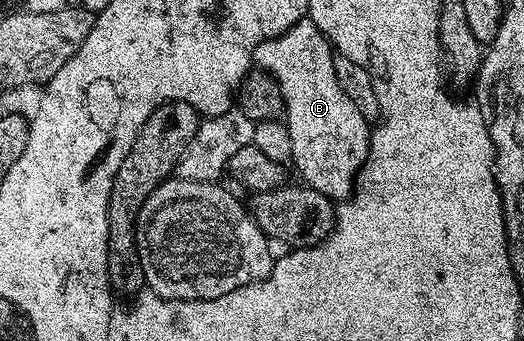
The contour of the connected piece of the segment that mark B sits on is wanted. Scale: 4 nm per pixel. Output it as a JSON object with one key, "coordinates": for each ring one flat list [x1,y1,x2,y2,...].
{"coordinates":[[308,17,285,29,285,33,257,45,253,63,258,70,270,73,275,84,281,89,285,122,291,142,290,162,295,163,299,170,299,175,303,178,300,180,306,186,328,195,332,201,342,201,351,198,351,193,355,190,355,179,363,168,363,162,367,160,372,128,368,119,361,117,361,109,357,109,357,105,353,105,353,101,345,97,341,85,337,85,337,73,333,73,335,54,330,39,327,39]]}

